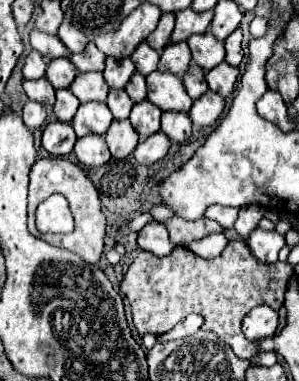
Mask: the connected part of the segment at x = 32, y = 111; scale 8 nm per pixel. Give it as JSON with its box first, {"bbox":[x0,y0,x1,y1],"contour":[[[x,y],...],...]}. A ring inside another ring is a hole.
{"bbox":[21,100,45,128],"contour":[[[29,100],[25,106],[23,106],[23,112],[21,112],[21,116],[23,116],[23,122],[27,124],[27,128],[41,128],[43,126],[43,122],[45,122],[45,108],[39,104],[39,102],[33,102],[33,100]]]}

